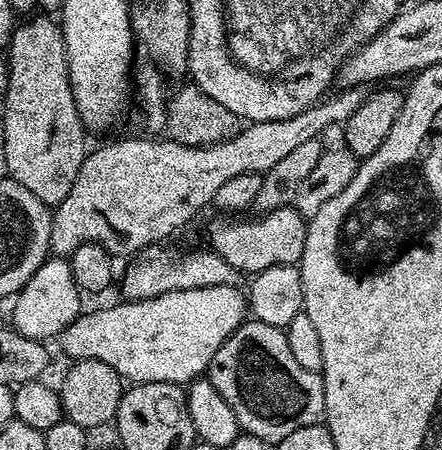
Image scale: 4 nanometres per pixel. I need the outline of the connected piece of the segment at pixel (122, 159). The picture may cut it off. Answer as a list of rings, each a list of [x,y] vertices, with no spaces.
[[[348,86],[337,96],[326,98],[319,104],[285,120],[271,120],[261,124],[252,122],[241,127],[236,135],[221,144],[211,144],[205,148],[182,146],[167,138],[161,140],[118,140],[114,144],[104,144],[87,153],[78,170],[78,178],[74,178],[74,186],[70,186],[70,194],[55,205],[52,212],[52,246],[51,251],[57,257],[67,258],[80,244],[101,244],[113,257],[131,257],[144,248],[159,245],[167,236],[184,228],[208,203],[219,197],[222,186],[230,182],[230,178],[238,178],[238,174],[261,174],[268,172],[286,154],[291,154],[302,142],[317,139],[331,124],[343,125],[358,106],[366,99],[359,87]]]

